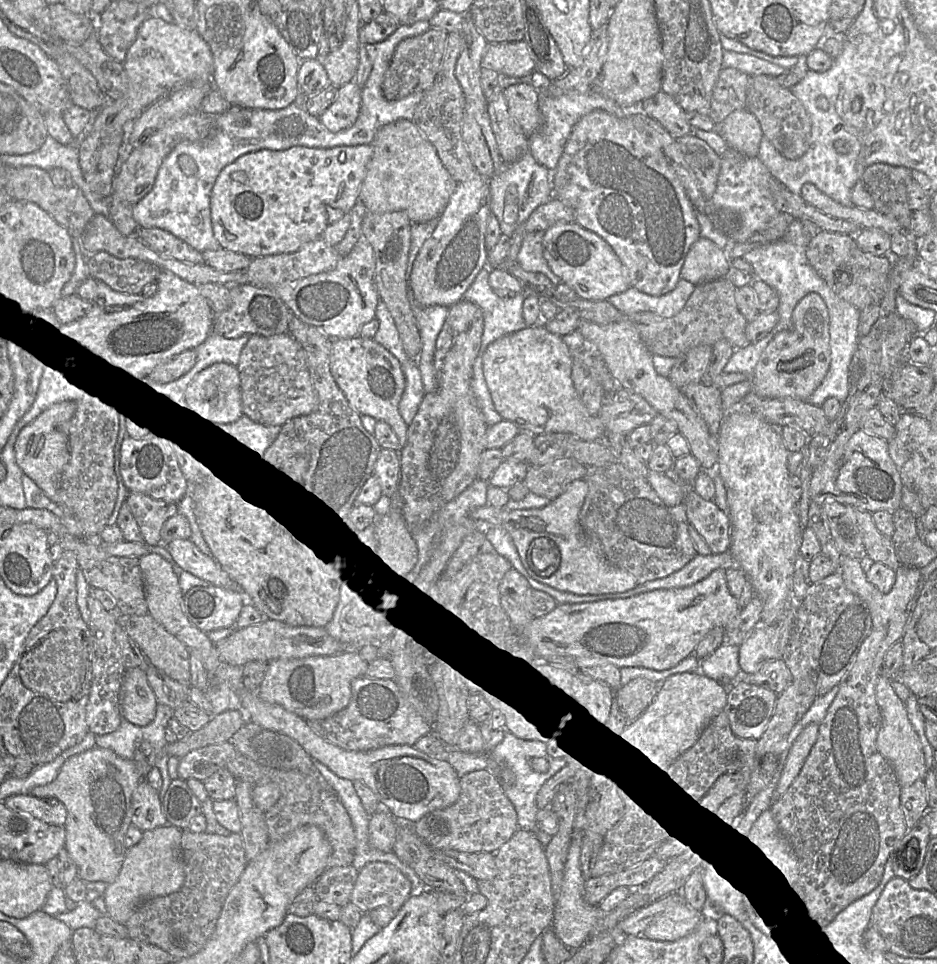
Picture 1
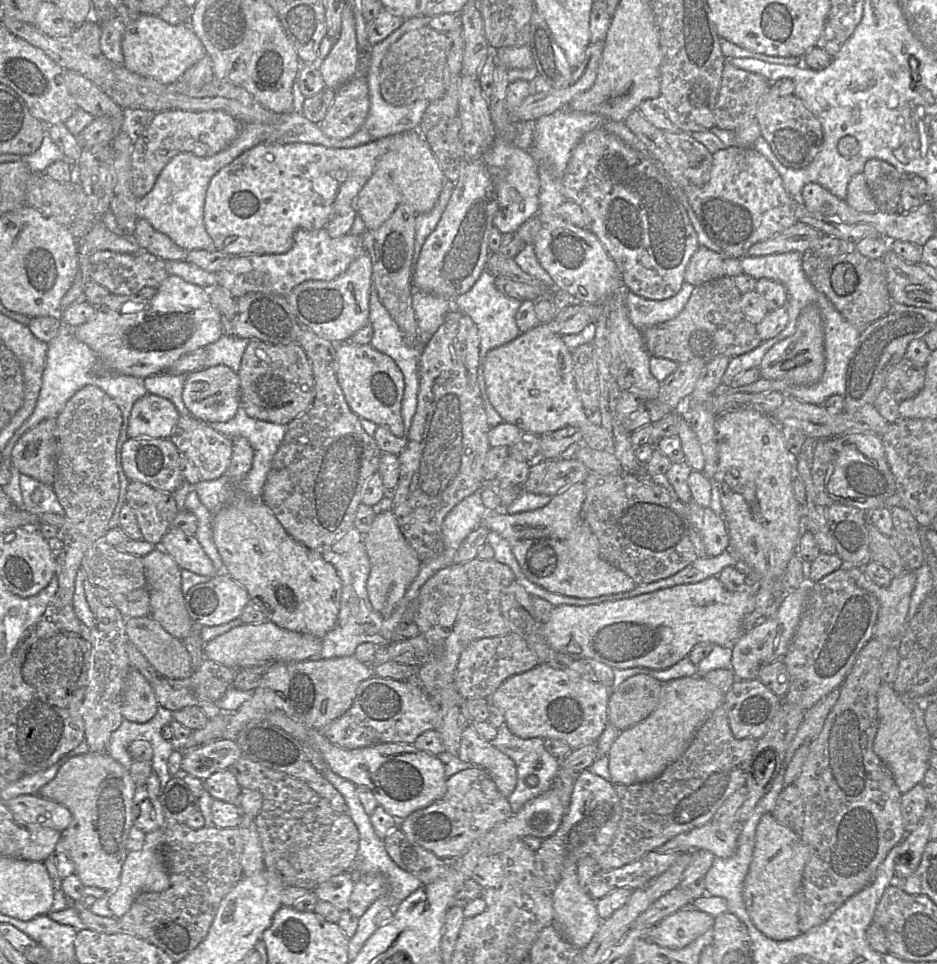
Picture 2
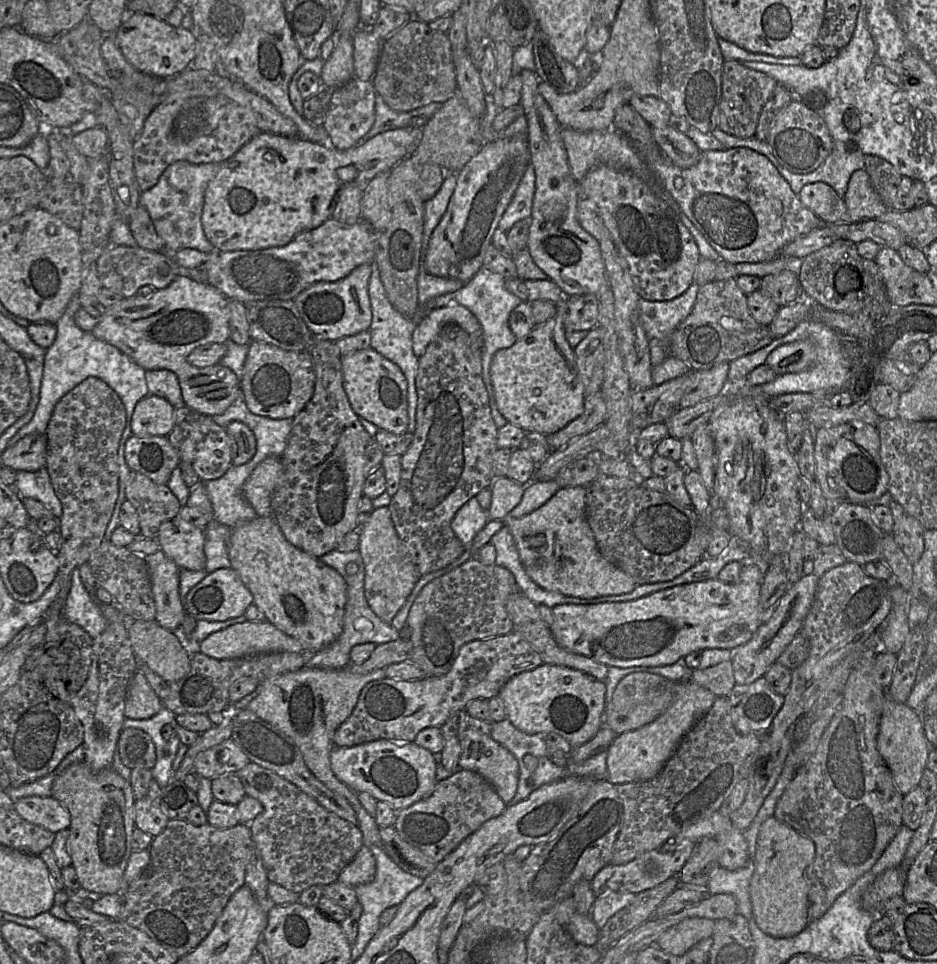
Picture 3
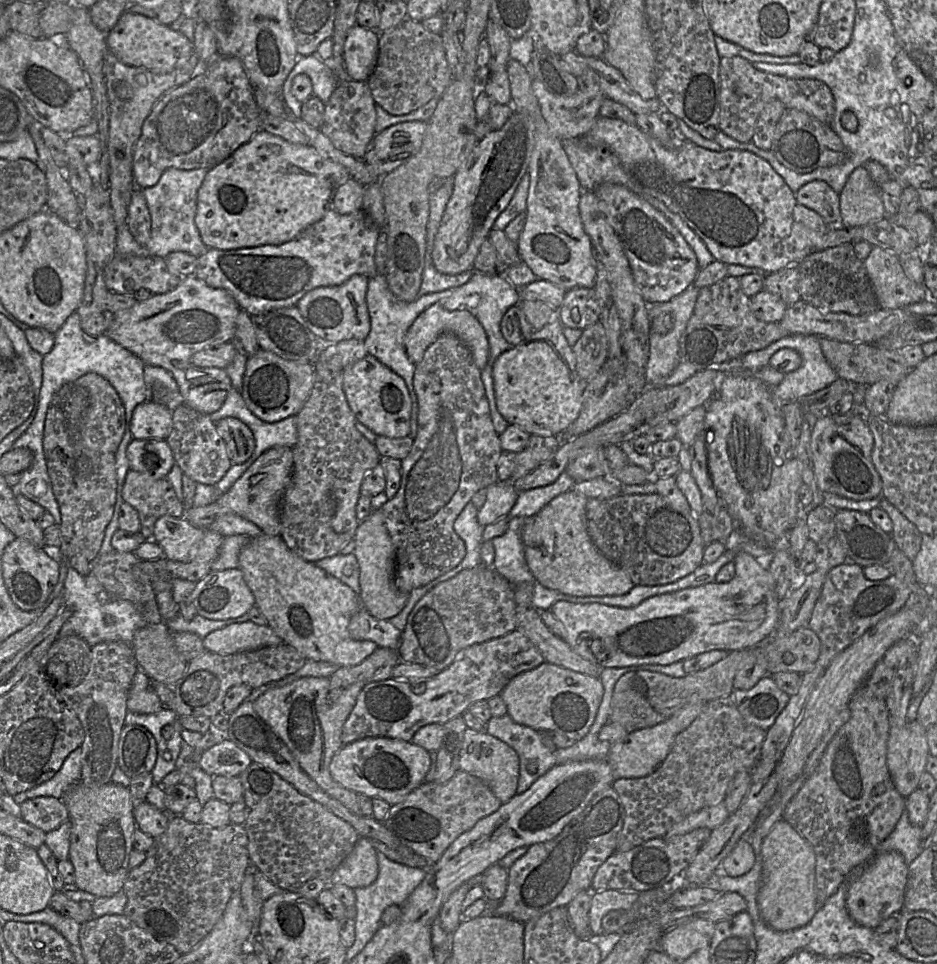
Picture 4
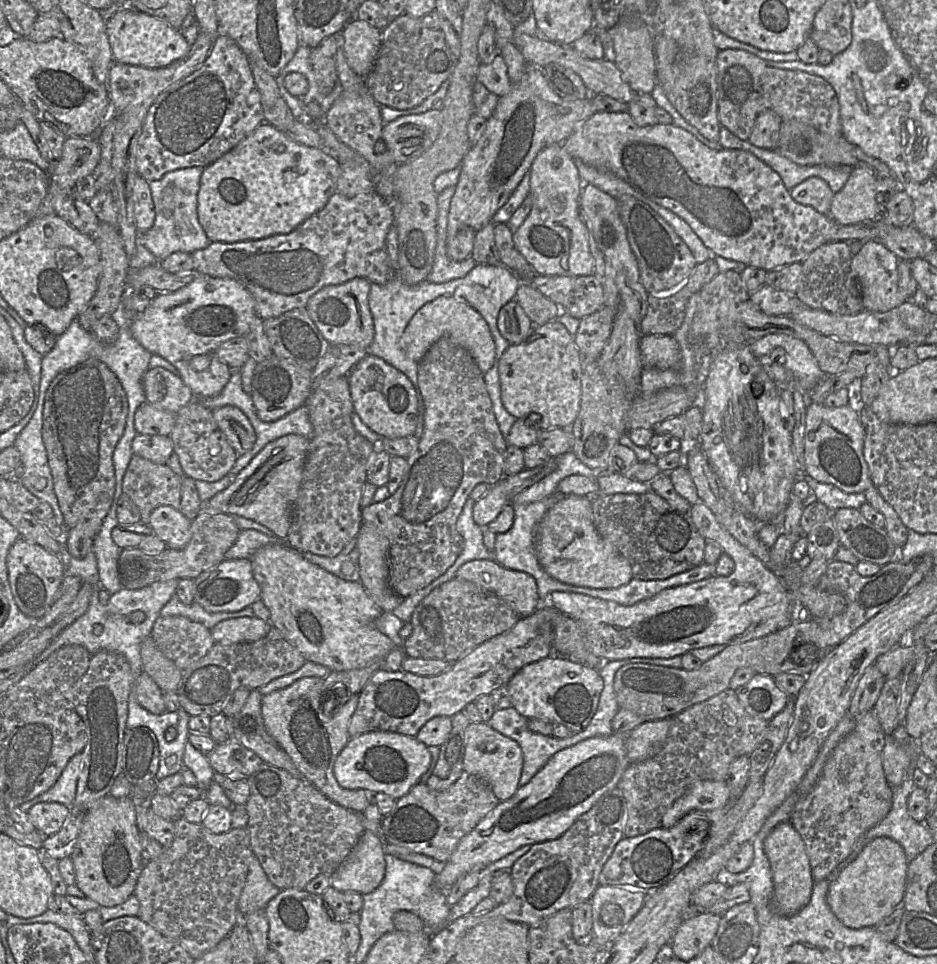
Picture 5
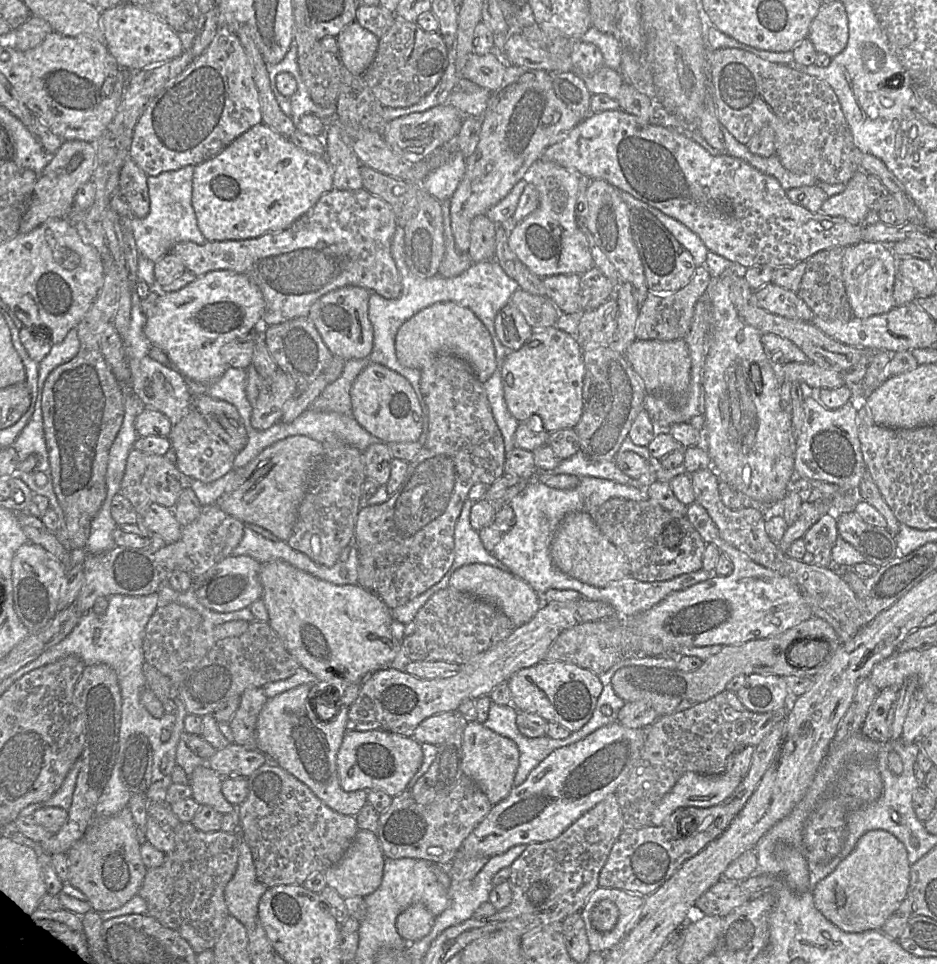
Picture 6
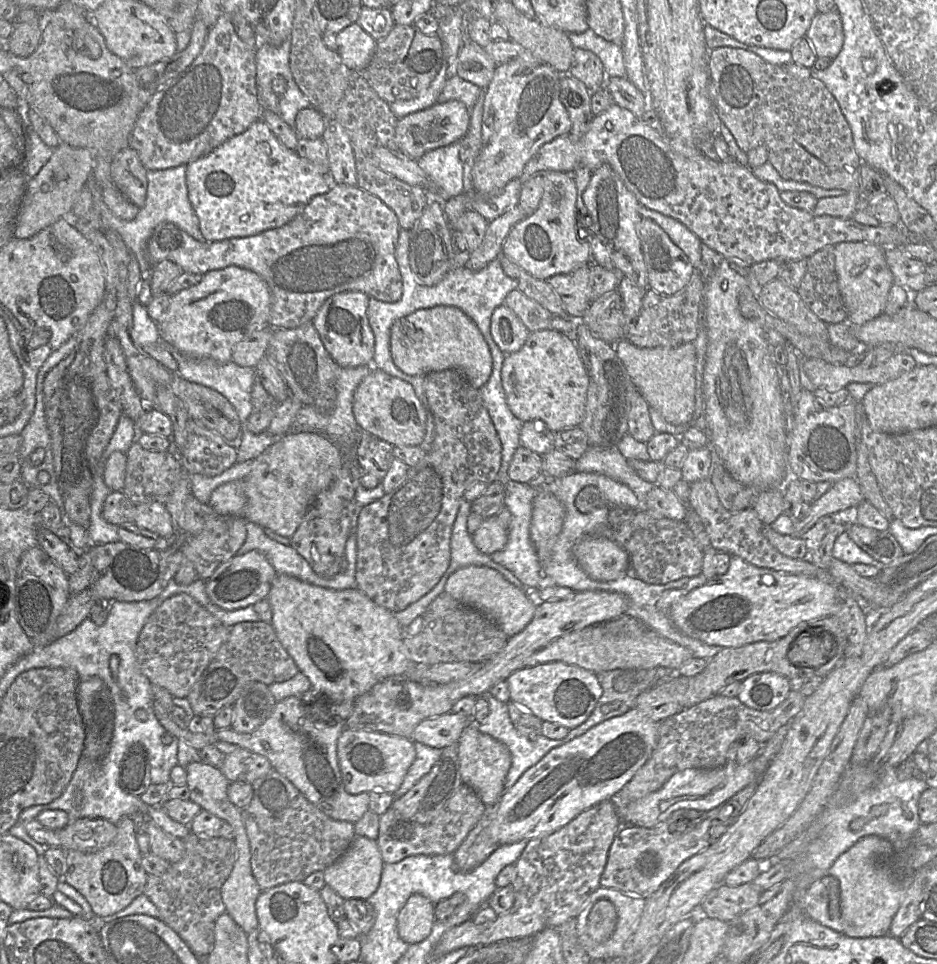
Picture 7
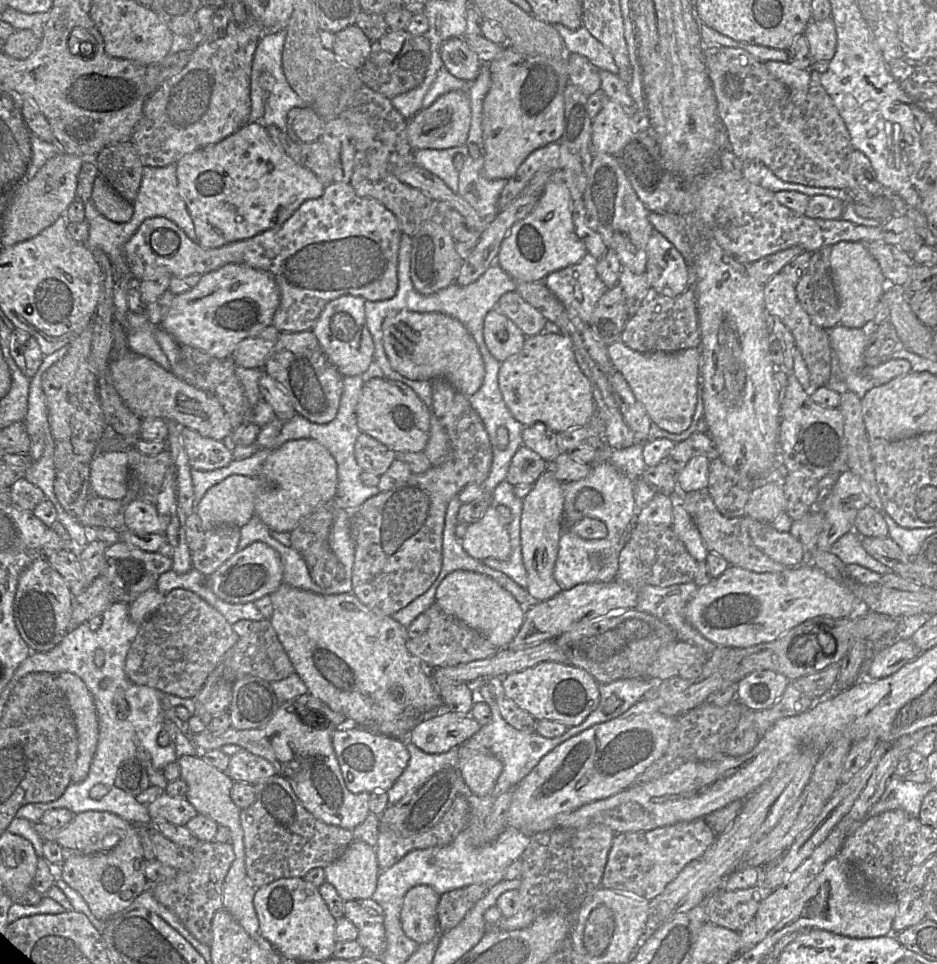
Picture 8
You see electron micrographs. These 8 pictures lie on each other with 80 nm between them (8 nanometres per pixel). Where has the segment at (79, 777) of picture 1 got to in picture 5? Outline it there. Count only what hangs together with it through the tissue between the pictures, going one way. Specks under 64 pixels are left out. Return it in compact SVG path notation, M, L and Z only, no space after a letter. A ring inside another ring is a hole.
M109 793L92 805L85 814L70 859L75 885L99 906L117 906L133 895L145 862L141 857L140 833L129 797L116 798Z

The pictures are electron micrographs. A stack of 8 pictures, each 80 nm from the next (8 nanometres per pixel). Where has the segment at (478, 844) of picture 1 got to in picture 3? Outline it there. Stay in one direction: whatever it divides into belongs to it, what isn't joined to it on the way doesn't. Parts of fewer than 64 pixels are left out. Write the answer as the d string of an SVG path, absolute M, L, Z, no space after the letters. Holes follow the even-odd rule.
M461 769L438 781L429 797L396 812L393 827L403 840L438 864L483 823L501 815L506 807L507 804L485 778L477 772Z

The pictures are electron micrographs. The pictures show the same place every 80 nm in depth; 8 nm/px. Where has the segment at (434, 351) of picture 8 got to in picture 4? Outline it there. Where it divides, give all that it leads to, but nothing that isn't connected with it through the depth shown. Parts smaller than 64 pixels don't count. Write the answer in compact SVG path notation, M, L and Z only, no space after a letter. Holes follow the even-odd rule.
M435 303L424 310L414 320L405 334L404 345L408 359L417 364L425 350L443 332L456 335L472 352L477 367L482 371L489 359L489 343L487 334L478 319L465 309L449 310L439 303Z

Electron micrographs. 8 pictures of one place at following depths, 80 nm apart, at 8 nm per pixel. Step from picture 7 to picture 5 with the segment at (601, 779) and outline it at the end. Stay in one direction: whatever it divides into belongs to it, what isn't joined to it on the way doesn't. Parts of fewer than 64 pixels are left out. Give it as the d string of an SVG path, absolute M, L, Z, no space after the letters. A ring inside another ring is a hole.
M625 735L595 736L555 753L531 780L509 799L499 802L478 824L460 839L443 870L435 875L434 886L448 891L463 875L482 870L524 845L560 837L607 791L616 788L631 764Z

